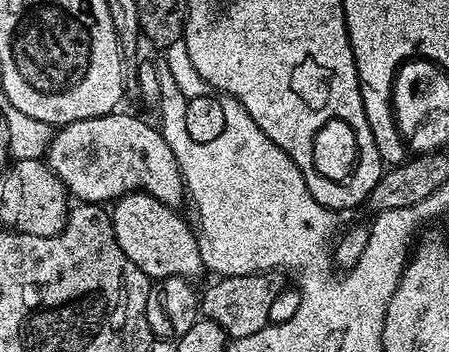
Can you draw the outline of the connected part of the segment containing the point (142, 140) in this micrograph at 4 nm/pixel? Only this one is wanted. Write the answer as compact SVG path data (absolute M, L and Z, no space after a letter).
M112 113L101 117L89 117L81 121L64 123L51 136L51 144L47 146L45 162L54 175L67 186L68 196L85 203L106 204L126 195L129 191L144 191L157 201L176 209L185 203L183 174L177 165L177 157L173 157L173 149L169 149L169 141L165 141L158 126L146 123L135 115L119 115Z

